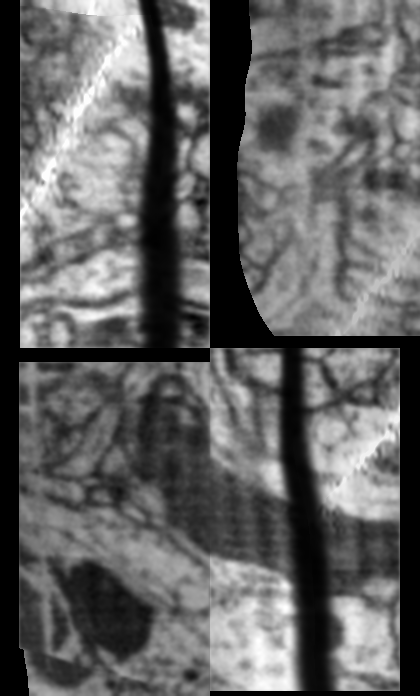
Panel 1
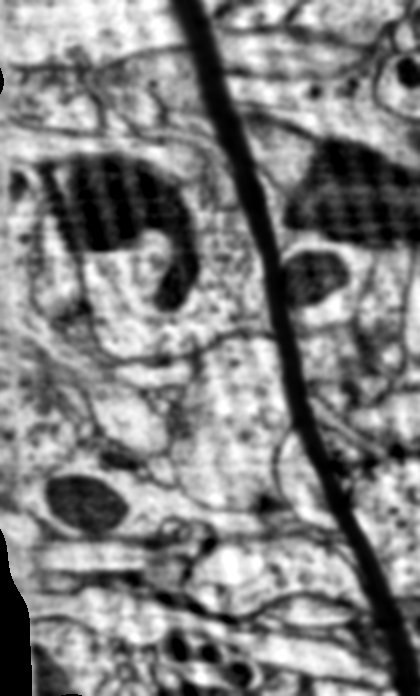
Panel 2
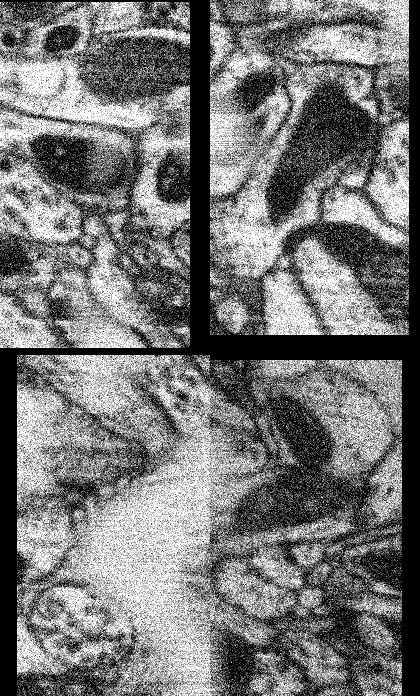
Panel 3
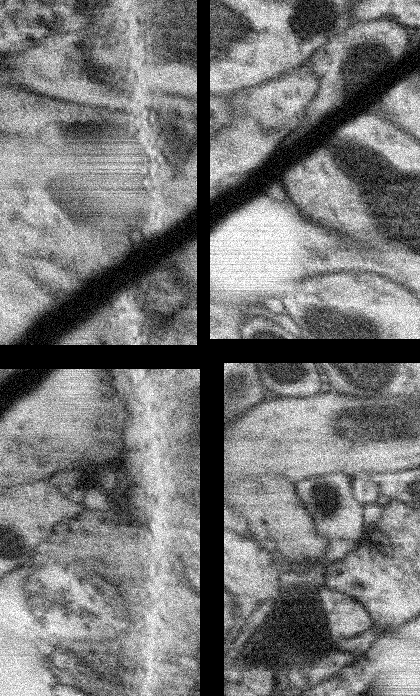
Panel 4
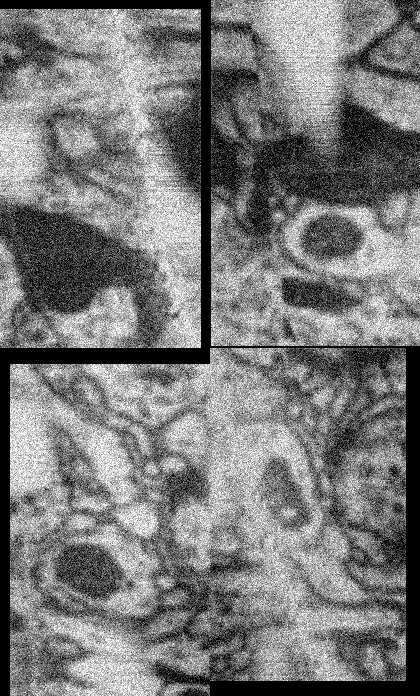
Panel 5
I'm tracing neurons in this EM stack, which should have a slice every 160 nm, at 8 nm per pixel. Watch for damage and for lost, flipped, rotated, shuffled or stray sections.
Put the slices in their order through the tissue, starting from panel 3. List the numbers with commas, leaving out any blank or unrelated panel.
3, 4, 2, 5, 1

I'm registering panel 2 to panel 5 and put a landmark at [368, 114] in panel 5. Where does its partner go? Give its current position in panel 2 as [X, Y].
[374, 147]

